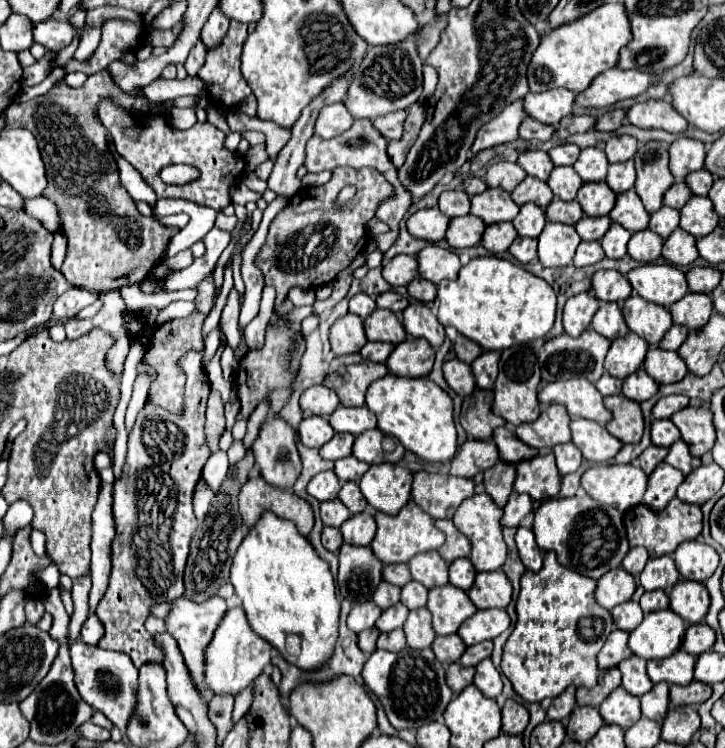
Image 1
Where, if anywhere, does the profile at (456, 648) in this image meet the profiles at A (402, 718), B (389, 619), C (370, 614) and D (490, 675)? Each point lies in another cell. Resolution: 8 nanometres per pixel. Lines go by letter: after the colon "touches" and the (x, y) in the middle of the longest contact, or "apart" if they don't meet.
A: touches (437, 658)
B: apart
C: apart
D: apart

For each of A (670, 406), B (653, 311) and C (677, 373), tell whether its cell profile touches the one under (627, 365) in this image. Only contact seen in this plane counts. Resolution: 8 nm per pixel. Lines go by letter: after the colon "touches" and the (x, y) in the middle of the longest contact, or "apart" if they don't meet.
A: apart
B: touches (643, 339)
C: touches (645, 356)

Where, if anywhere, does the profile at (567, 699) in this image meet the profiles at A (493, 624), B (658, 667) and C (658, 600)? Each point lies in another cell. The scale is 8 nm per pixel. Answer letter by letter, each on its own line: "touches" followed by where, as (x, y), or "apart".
A: apart
B: apart
C: apart

